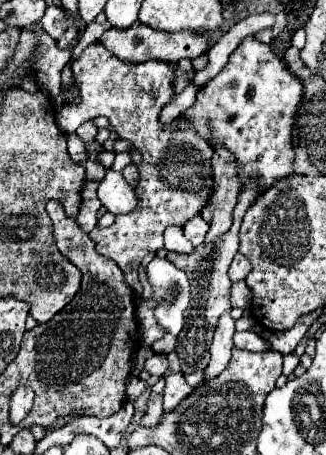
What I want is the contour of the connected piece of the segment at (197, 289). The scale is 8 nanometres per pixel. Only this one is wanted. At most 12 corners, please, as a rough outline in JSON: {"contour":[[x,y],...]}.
{"contour":[[241,191],[231,229],[215,245],[169,253],[193,279],[177,335],[181,373],[203,371],[217,319],[231,309],[227,267],[253,205]]}

